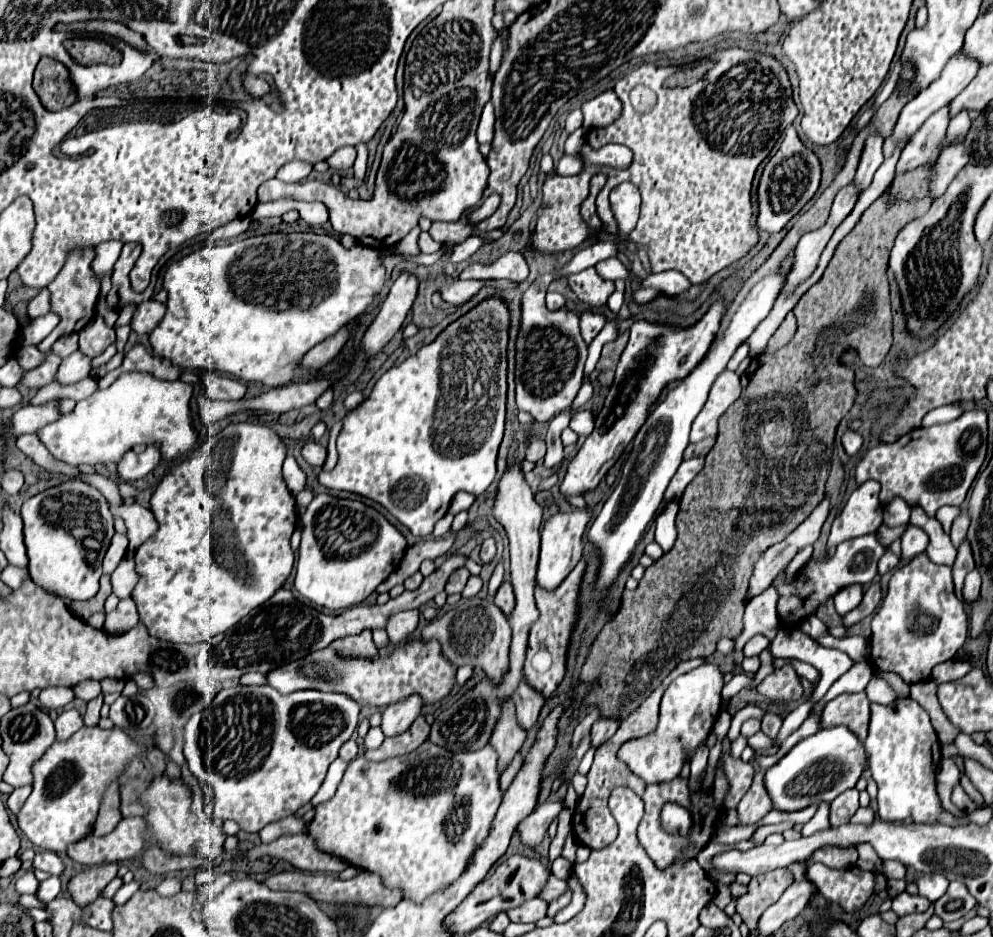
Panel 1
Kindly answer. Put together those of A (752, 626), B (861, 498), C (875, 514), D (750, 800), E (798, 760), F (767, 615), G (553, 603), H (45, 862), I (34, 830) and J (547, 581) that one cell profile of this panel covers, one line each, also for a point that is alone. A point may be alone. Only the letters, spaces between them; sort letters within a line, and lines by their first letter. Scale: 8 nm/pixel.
A F
B C
D
E
G
H
I
J

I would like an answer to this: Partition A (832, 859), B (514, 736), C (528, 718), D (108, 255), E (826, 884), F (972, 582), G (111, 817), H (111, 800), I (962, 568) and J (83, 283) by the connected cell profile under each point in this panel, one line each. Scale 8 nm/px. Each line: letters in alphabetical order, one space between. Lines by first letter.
A
B
C
D
E
F
G H
I
J

